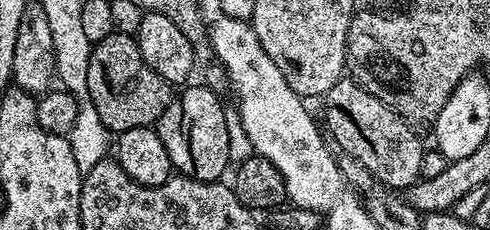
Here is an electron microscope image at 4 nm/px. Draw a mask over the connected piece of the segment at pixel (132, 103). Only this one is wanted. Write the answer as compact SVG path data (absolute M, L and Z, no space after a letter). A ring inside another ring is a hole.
M116 29L103 37L103 41L93 44L87 65L87 89L89 99L95 105L95 113L99 113L99 121L103 121L110 133L153 127L159 117L163 117L175 94L169 82L152 71L147 61L143 61L136 38Z

